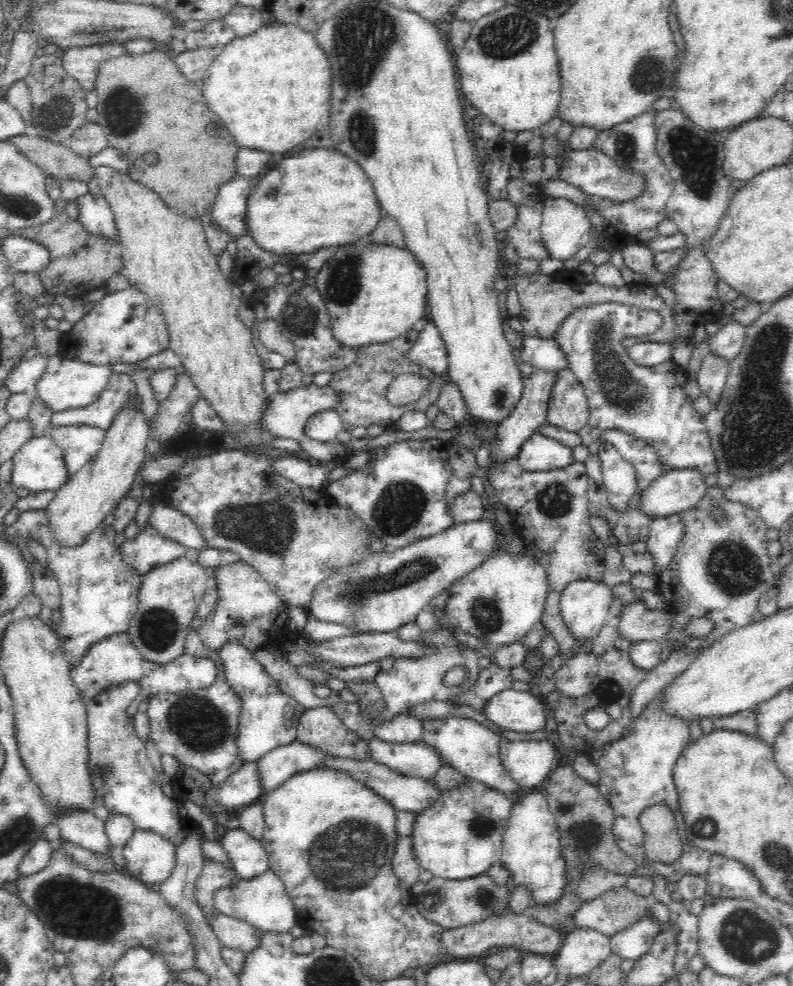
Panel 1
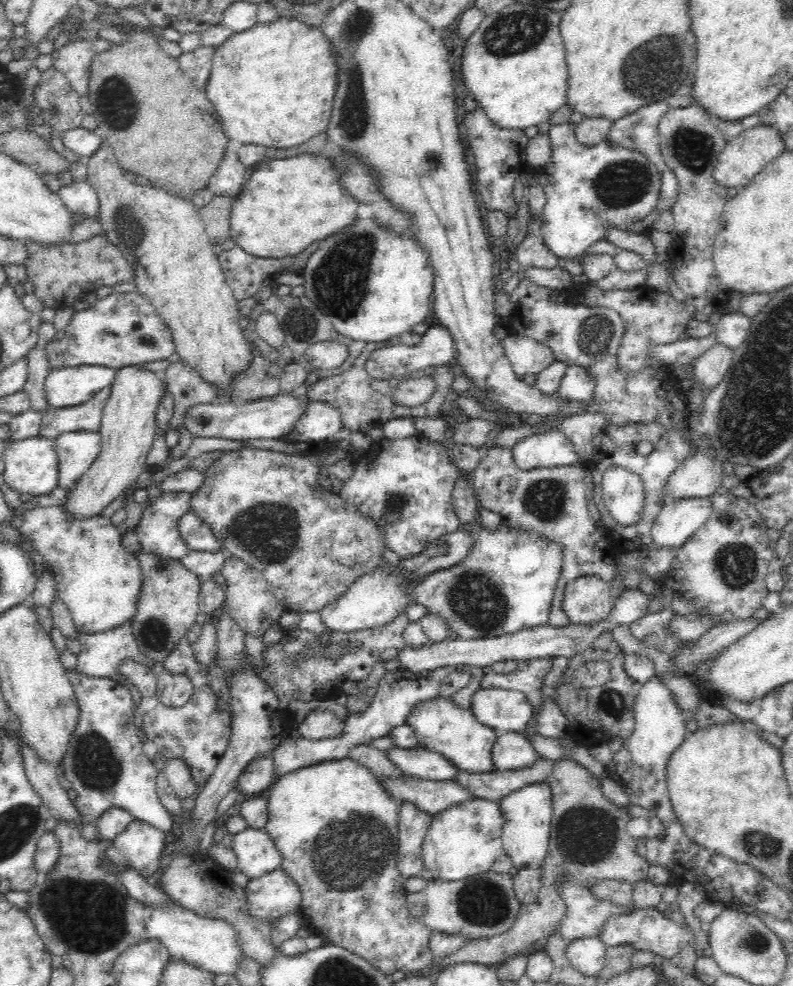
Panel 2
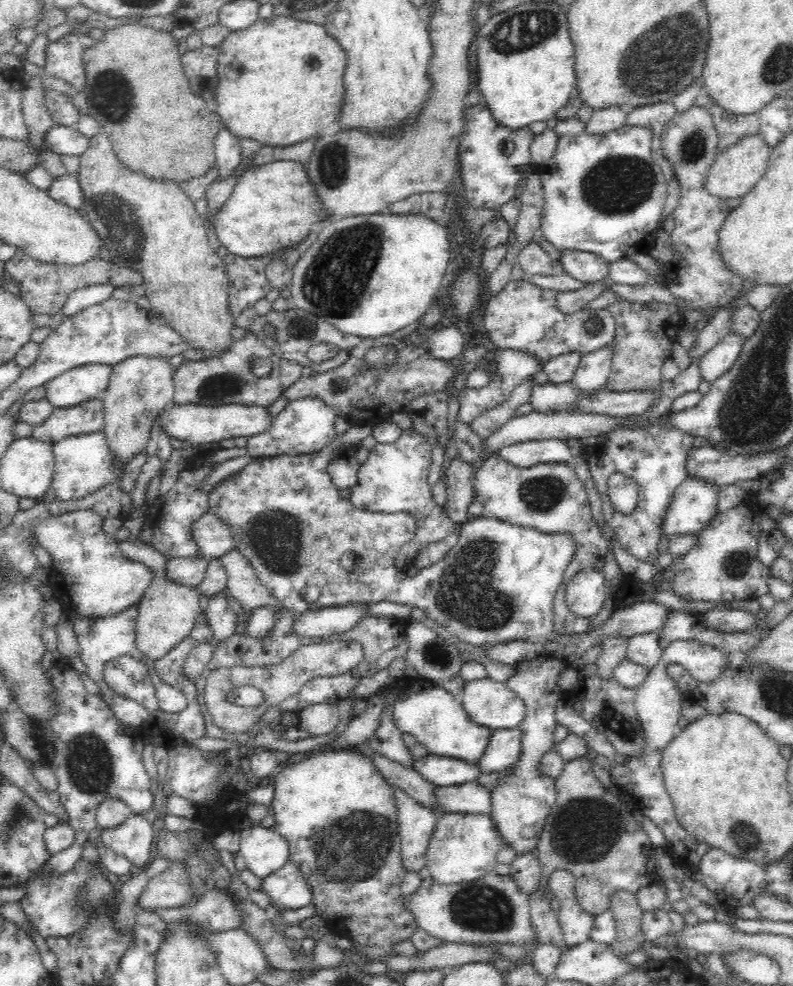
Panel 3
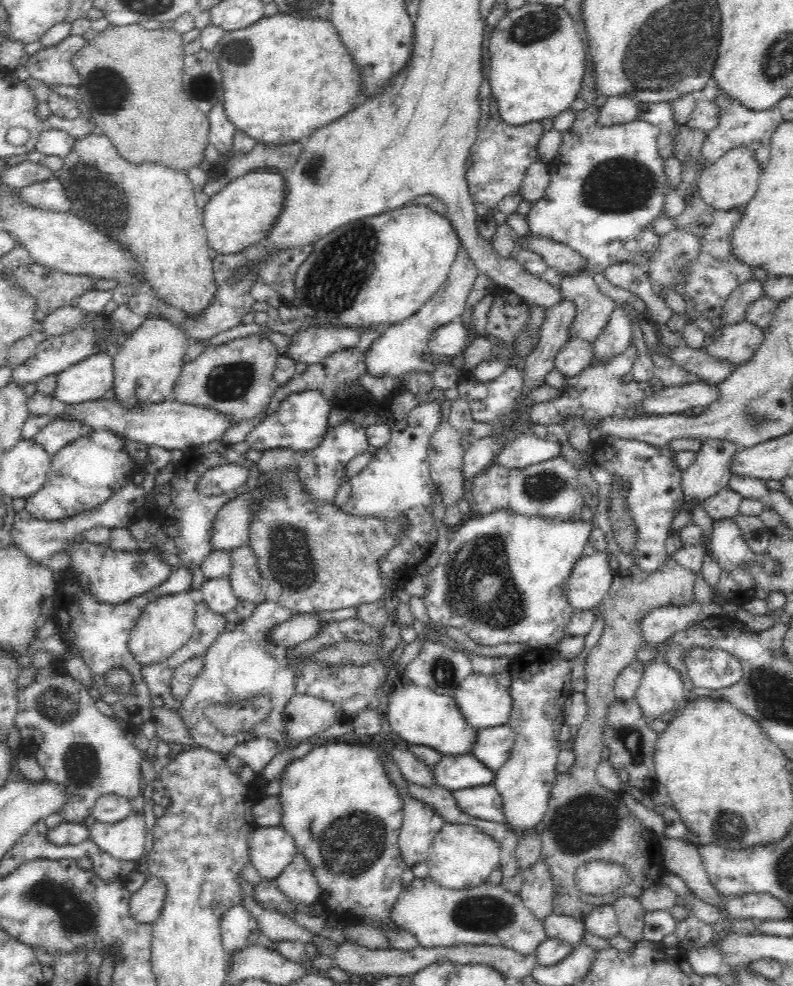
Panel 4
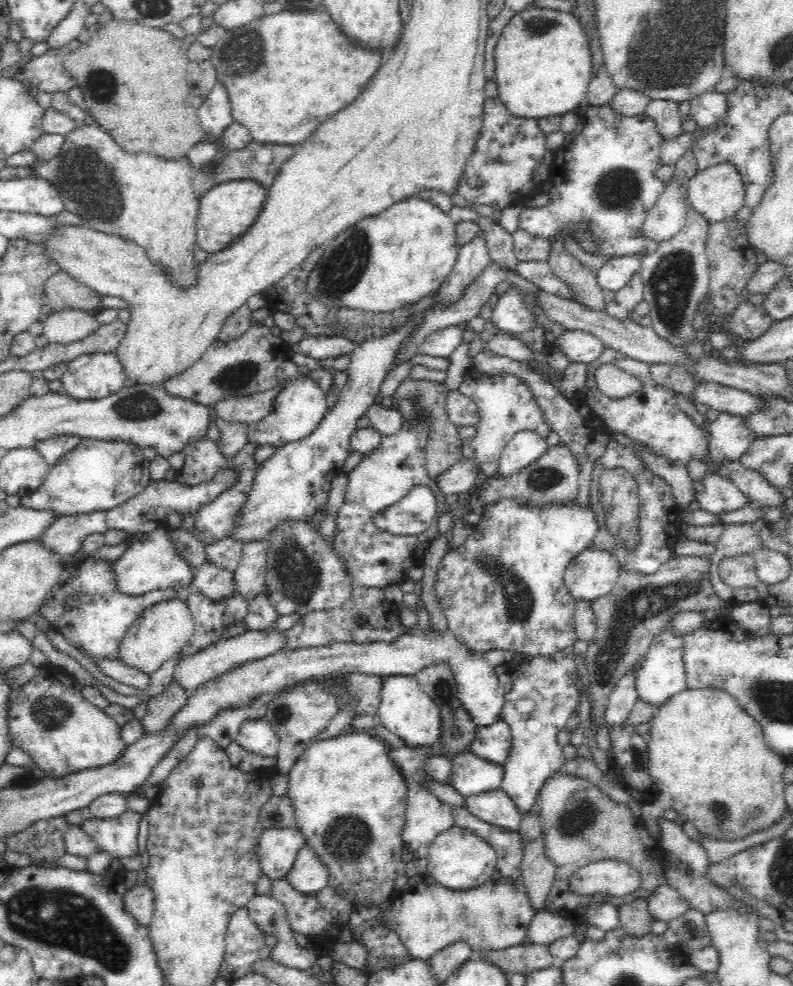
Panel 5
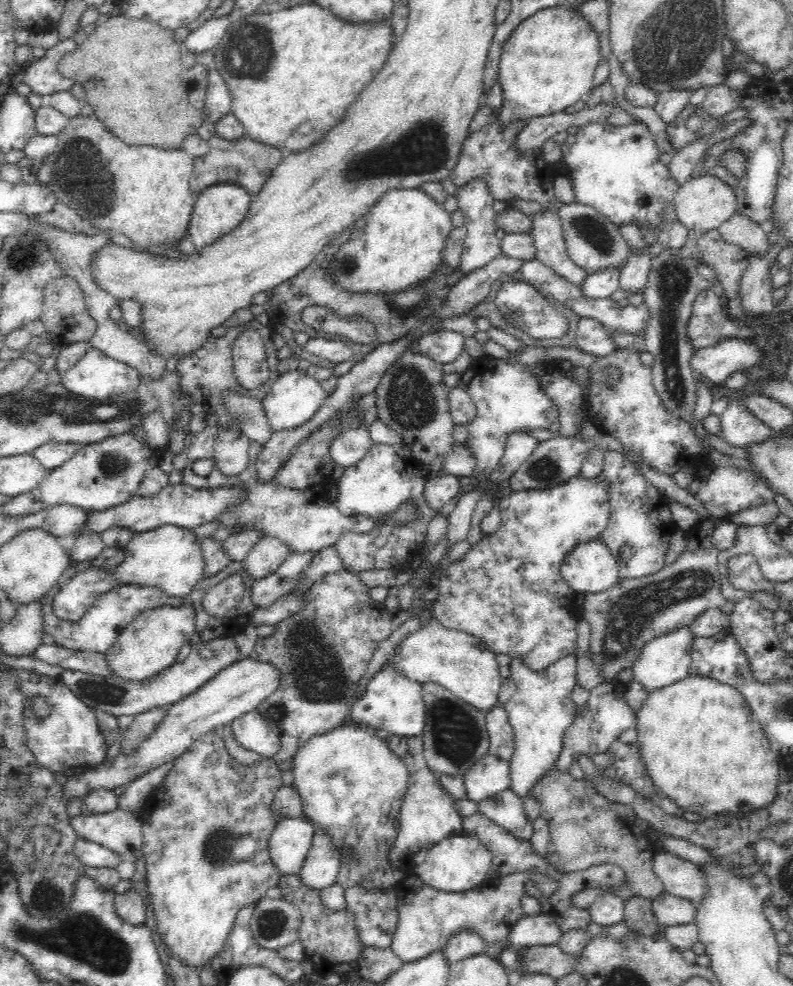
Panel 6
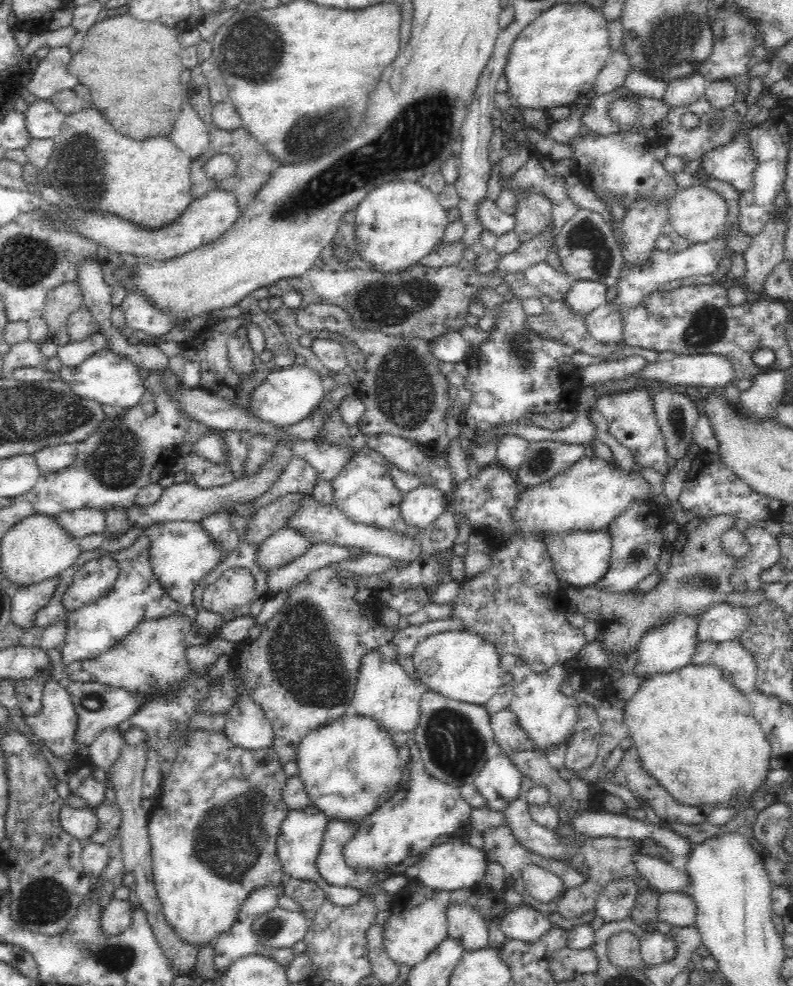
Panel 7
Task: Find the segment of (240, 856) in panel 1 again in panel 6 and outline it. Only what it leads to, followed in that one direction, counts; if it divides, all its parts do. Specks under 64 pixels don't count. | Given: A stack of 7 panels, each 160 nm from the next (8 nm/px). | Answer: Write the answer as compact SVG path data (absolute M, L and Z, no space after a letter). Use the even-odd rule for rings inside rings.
M282 818L269 838L269 855L282 875L298 875L312 846L316 826L305 818Z

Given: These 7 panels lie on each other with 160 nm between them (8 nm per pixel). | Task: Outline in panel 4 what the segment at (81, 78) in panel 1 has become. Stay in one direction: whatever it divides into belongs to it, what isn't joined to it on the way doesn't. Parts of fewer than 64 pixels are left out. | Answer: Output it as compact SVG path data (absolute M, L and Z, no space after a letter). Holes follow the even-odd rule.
M70 35L54 46L42 47L23 61L30 78L44 83L48 88L55 86L78 86L79 73L72 67L70 58L86 46L87 40L80 35Z

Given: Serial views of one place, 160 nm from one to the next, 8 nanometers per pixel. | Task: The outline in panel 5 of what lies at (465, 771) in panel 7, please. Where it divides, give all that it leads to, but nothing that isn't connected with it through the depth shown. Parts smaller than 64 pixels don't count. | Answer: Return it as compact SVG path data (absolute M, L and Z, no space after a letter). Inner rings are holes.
M434 663L416 673L415 677L422 692L432 699L432 704L436 706L440 713L440 736L438 736L436 744L442 749L441 756L454 762L454 758L458 758L460 754L466 754L468 751L472 752L472 743L477 738L478 726L471 719L466 707L459 699L456 681L454 675L452 675L450 665L448 663Z

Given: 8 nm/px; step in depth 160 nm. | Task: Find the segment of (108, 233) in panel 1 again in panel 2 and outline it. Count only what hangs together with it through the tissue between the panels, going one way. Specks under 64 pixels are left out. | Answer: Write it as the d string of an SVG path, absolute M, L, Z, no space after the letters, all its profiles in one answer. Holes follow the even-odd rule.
M88 181L61 184L56 193L72 213L78 212L95 219L98 216L98 195Z

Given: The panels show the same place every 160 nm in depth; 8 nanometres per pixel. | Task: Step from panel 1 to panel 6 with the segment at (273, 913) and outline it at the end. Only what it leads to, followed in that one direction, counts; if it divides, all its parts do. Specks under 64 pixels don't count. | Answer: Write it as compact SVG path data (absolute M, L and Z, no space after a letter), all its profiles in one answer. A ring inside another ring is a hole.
M316 826L312 846L302 865L299 877L306 887L322 891L338 882L342 864L341 852L320 826Z

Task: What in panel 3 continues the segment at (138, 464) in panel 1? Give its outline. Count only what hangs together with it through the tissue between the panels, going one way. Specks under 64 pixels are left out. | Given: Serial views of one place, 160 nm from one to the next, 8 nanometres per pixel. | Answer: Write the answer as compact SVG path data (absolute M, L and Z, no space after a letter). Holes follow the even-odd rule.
M130 356L111 366L109 385L103 395L104 428L103 433L115 460L127 464L138 452L144 452L150 429L159 413L173 400L175 388L170 358L166 356Z

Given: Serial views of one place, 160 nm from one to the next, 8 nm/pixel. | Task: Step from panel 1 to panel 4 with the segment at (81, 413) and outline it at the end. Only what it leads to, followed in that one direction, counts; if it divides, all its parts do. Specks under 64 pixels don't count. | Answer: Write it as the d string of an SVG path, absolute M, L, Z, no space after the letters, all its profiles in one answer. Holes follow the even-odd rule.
M56 418L50 426L38 432L33 440L52 457L61 448L91 431L88 426L83 426L73 420L61 422L59 418Z

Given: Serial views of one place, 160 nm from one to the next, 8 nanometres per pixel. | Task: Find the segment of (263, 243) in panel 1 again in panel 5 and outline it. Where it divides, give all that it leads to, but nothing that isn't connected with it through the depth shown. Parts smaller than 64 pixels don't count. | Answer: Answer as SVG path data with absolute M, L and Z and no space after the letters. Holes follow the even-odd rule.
M250 179L226 181L210 188L199 199L195 246L210 254L226 248L232 240L242 236L260 214L266 192L267 187Z

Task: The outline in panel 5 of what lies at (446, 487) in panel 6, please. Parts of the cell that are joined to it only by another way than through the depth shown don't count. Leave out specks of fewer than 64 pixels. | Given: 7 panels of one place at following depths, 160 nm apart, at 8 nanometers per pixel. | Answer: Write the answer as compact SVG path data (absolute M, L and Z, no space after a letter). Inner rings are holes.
M461 458L456 464L453 464L442 474L438 474L433 480L436 488L444 496L448 494L462 494L463 492L472 492L479 485L480 476L478 470L472 464L472 459Z

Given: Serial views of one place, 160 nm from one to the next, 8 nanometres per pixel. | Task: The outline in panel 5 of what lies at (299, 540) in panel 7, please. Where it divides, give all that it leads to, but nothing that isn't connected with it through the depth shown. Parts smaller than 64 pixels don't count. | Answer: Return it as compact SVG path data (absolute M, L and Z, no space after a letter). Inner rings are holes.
M250 540L243 544L242 559L233 571L233 581L235 590L247 601L265 590L270 548L269 540Z

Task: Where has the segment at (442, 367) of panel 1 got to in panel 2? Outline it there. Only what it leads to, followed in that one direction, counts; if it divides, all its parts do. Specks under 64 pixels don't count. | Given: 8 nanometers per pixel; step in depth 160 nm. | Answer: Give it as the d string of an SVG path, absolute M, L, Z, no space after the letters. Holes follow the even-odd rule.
M433 324L428 327L427 332L424 332L420 344L416 346L410 347L398 344L375 349L371 352L370 359L365 362L364 369L372 379L403 378L408 372L414 372L414 370L452 363L454 352L456 352L456 346L450 332L442 326Z

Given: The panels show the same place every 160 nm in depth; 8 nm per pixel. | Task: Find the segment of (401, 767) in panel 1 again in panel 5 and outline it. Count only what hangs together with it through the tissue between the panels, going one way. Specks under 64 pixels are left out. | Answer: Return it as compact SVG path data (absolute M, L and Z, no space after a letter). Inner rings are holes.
M470 751L454 758L452 773L452 787L464 798L499 790L504 778L502 765L486 761Z

